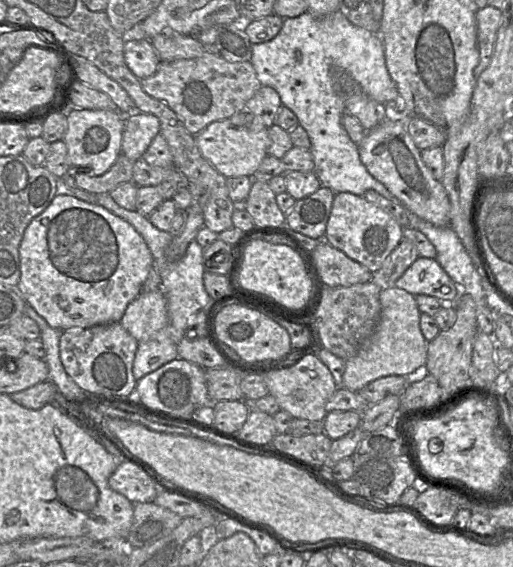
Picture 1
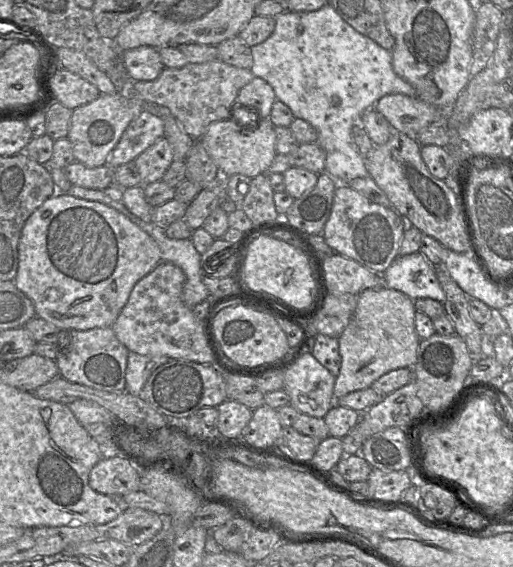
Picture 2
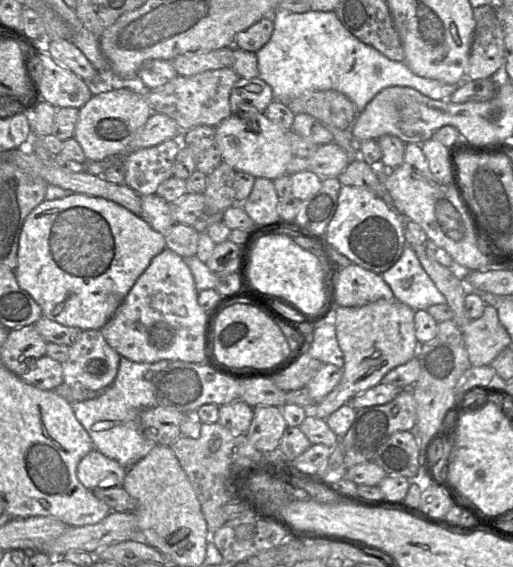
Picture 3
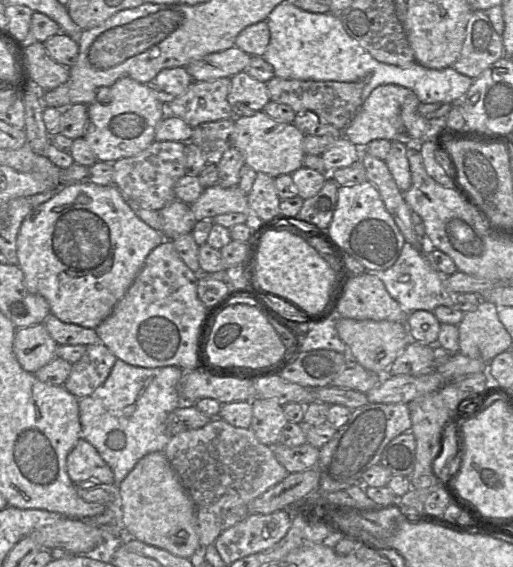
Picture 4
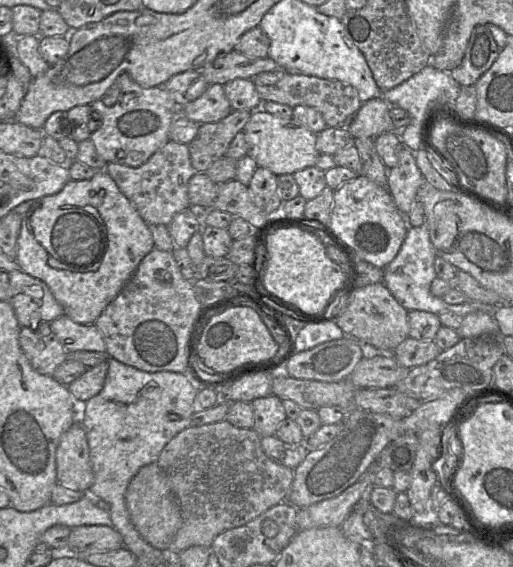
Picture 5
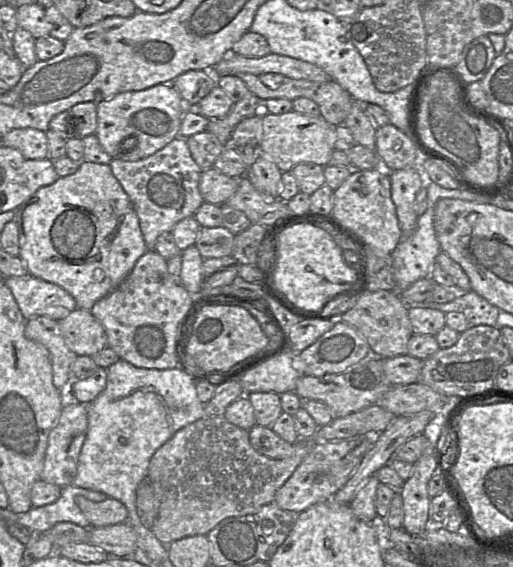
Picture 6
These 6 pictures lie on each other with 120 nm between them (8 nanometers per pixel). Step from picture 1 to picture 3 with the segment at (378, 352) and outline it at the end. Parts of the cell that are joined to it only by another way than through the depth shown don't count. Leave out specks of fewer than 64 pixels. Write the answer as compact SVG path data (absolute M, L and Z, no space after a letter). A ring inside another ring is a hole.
M379 299L360 307L337 307L332 317L336 339L344 356L343 375L338 385L318 404L309 409L312 414L326 419L353 397L381 383L382 378L392 369L403 365L417 355L419 342L415 335L414 313L408 305L398 300Z

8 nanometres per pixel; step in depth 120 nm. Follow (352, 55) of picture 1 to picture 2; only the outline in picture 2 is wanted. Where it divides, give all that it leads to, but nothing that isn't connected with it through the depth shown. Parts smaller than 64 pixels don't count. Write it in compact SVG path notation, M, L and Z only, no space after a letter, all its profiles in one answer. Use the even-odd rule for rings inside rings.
M330 3L316 11L286 11L275 17L275 29L262 43L251 47L255 77L267 81L273 88L276 99L286 104L295 118L310 123L318 133L317 144L326 154L325 173L338 184L349 184L355 178L370 176L365 158L359 153L352 138L353 128L367 110L385 95L403 94L416 96L415 89L392 68L392 55L375 41L356 31L345 22ZM332 97L340 99L338 105L332 104Z

